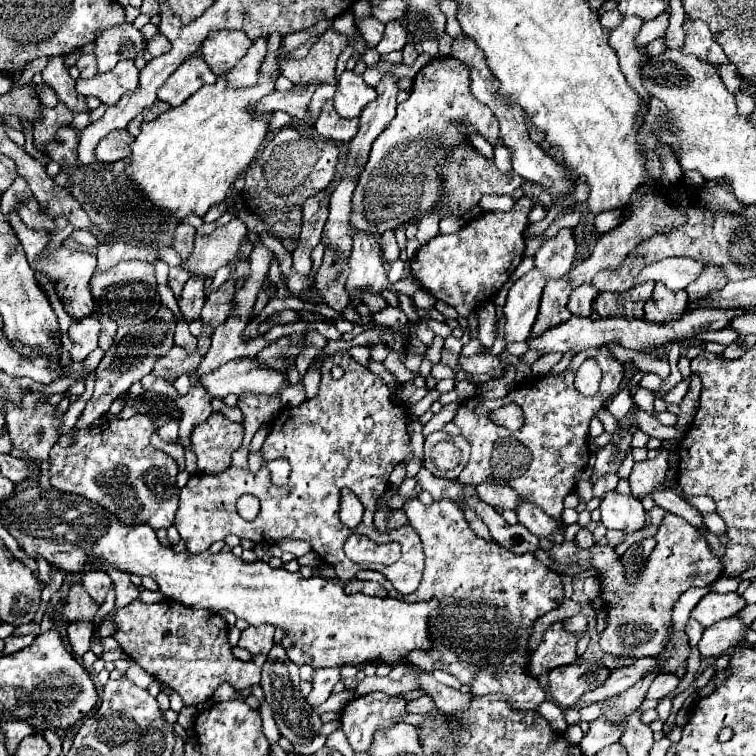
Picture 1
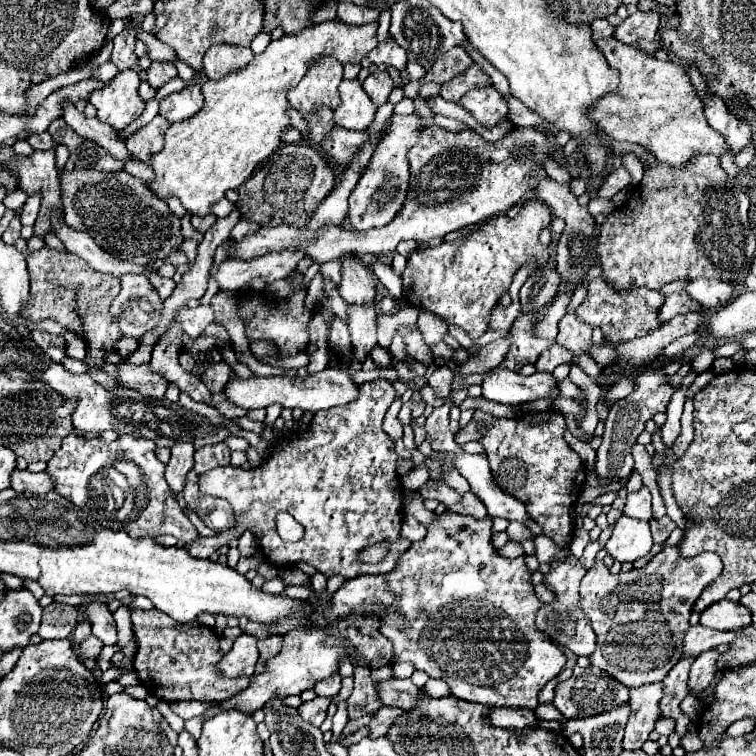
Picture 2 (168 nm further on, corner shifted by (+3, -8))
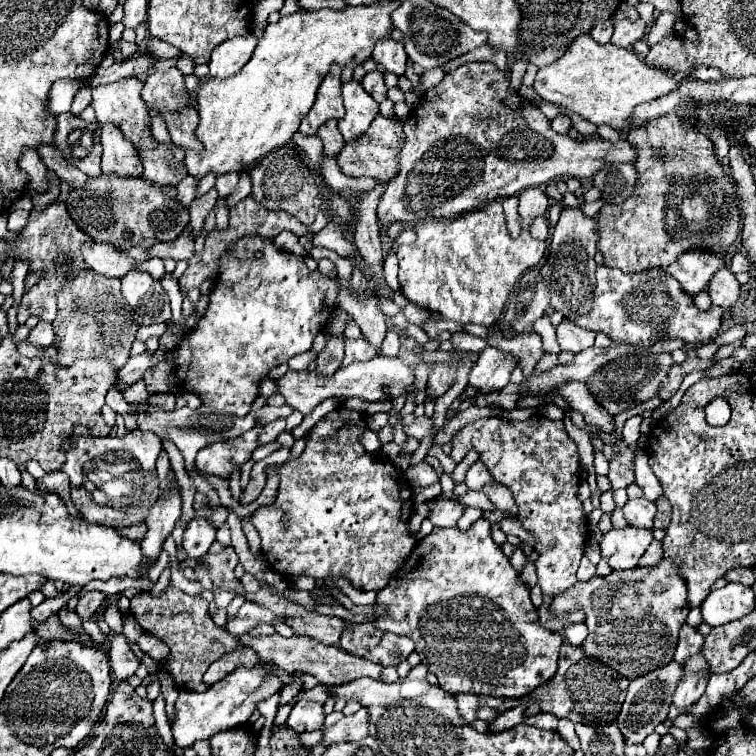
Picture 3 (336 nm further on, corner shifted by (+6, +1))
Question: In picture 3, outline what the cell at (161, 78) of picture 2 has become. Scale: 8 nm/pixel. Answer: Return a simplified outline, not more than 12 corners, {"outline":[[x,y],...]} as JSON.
{"outline":[[177,67],[149,73],[147,107],[195,105]]}

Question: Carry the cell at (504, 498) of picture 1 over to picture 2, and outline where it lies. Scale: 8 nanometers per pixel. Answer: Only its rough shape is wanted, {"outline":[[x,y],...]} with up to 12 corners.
{"outline":[[472,492],[462,496],[450,512],[486,518],[484,506]]}

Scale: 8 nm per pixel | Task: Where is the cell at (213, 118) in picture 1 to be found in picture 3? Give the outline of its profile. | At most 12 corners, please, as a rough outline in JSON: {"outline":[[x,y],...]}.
{"outline":[[399,1],[297,11],[197,91],[187,173],[285,145],[331,63],[361,65]]}

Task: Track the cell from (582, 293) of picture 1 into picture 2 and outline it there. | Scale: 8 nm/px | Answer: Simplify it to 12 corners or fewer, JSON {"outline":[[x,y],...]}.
{"outline":[[574,312],[560,320],[556,342],[574,360],[588,354],[592,328]]}

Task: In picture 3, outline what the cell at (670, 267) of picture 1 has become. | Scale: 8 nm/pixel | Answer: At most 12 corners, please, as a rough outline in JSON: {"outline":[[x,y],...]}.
{"outline":[[727,267],[709,281],[713,305],[729,309],[741,285]]}

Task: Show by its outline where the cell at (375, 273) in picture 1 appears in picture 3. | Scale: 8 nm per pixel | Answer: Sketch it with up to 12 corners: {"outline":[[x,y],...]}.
{"outline":[[365,335],[345,339],[343,365],[377,355]]}

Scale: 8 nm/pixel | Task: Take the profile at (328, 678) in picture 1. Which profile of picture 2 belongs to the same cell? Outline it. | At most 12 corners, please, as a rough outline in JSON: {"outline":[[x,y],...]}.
{"outline":[[314,698],[298,708],[304,722],[318,726],[326,718],[330,698]]}

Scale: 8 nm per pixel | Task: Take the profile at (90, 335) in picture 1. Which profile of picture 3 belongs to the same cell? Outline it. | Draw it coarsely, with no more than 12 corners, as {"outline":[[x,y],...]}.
{"outline":[[41,321],[27,337],[31,343],[53,343],[51,323]]}

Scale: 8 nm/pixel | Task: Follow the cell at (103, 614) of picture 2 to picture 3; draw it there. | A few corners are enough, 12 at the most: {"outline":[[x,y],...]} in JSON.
{"outline":[[109,631],[109,663],[119,681],[137,671],[139,659],[125,635]]}

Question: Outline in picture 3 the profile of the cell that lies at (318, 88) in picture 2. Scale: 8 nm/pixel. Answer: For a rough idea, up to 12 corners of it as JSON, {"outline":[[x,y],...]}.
{"outline":[[331,65],[299,131],[315,135],[327,119],[343,117],[341,67]]}

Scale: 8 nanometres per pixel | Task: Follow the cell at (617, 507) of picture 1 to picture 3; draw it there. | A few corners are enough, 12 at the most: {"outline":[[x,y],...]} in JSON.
{"outline":[[651,529],[607,531],[599,547],[611,569],[637,567]]}

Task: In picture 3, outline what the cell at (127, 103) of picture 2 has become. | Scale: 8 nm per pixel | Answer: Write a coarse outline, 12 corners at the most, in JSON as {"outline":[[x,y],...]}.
{"outline":[[143,81],[93,89],[99,123],[117,123],[135,147],[151,147]]}

